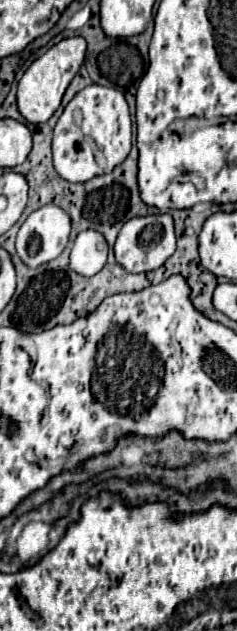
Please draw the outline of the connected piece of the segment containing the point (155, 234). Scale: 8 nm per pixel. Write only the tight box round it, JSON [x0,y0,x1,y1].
[115,214,175,274]

